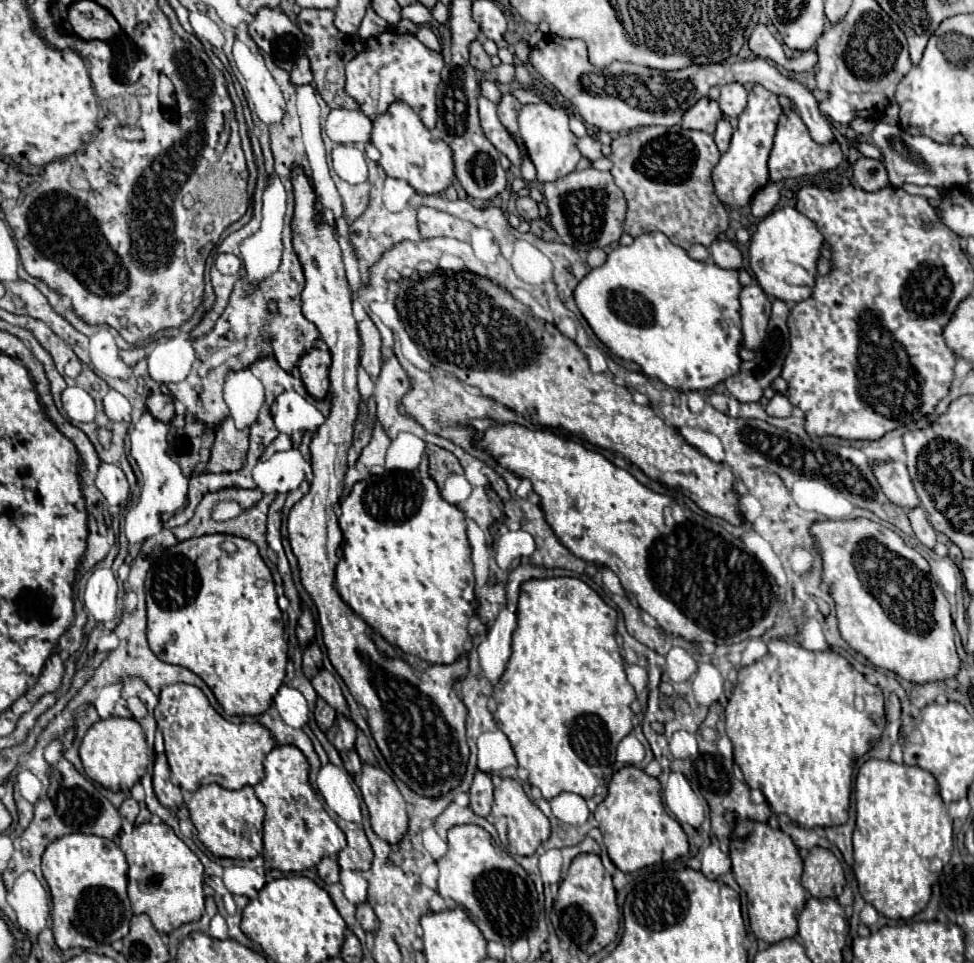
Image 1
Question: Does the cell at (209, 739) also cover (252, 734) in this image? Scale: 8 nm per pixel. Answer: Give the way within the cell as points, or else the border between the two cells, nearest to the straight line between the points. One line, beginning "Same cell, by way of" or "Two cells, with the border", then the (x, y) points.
Same cell, by way of (242, 735)

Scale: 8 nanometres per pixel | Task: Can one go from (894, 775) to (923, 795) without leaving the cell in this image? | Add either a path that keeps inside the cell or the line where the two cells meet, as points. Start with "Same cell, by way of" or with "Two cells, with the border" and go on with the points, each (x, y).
Same cell, by way of (908, 789)

